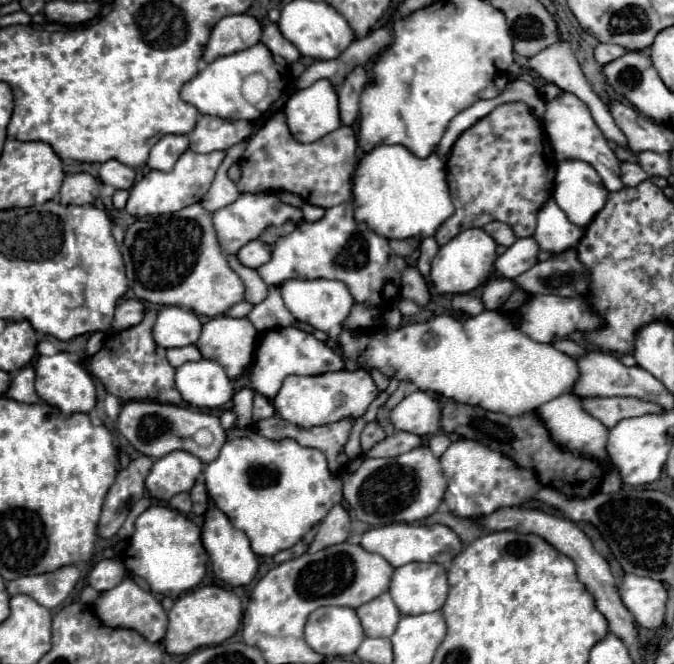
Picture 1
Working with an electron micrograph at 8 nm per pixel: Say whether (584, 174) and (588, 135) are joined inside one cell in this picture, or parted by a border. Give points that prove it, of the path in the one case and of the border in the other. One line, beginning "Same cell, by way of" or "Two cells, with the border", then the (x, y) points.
Two cells, with the border (558, 162), (568, 160), (587, 162), (595, 168), (599, 177), (601, 177), (603, 185), (610, 192)

